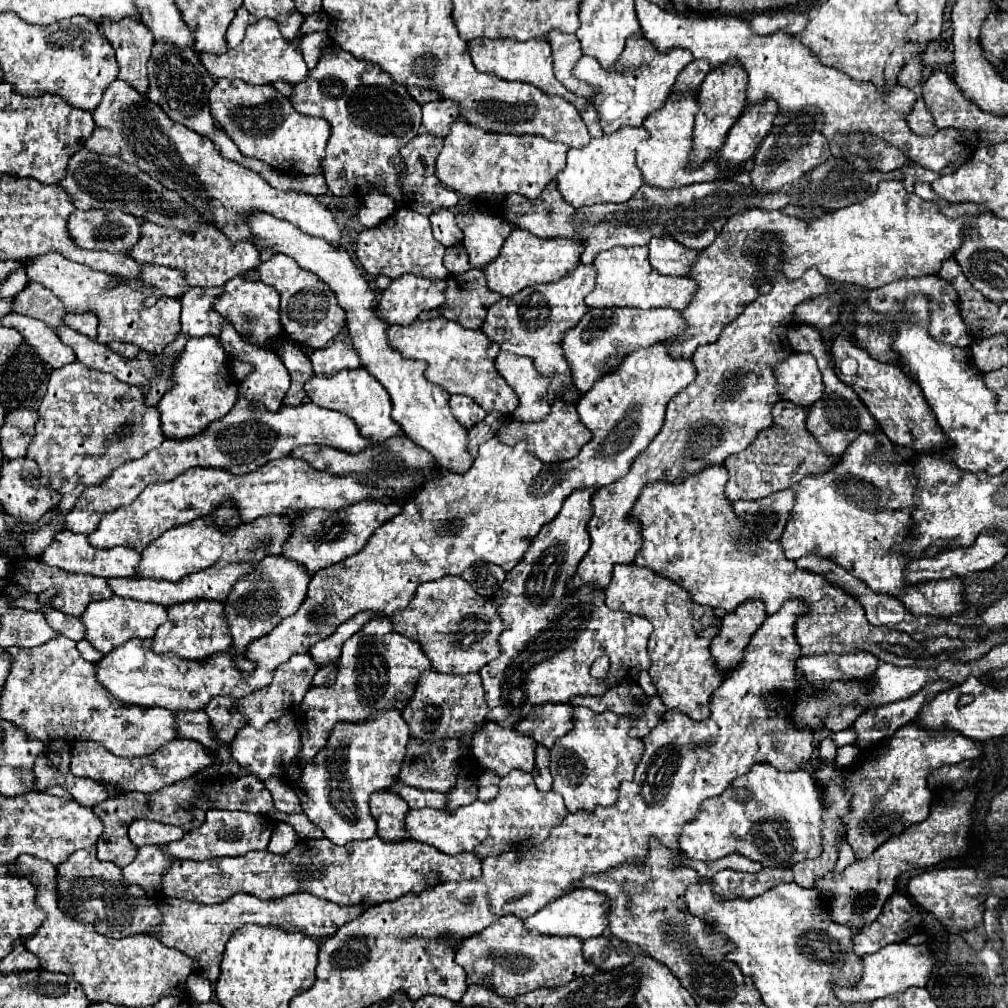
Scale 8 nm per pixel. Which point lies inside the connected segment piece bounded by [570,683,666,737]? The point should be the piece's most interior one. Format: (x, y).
(627, 698)

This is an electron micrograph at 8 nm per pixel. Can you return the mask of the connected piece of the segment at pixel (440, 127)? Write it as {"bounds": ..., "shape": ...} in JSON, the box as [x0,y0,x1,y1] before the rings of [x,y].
{"bounds":[422,99,458,139],"shape":[[[444,99],[422,105],[422,127],[428,135],[434,135],[438,139],[444,139],[450,131],[450,125],[454,123],[458,115],[456,103],[448,103]]]}

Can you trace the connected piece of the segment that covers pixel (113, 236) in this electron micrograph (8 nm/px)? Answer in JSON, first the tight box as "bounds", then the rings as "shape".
{"bounds":[68,209,140,253],"shape":[[[76,209],[68,217],[68,233],[80,249],[126,253],[138,241],[140,219],[122,211],[110,211],[106,217],[104,211]]]}

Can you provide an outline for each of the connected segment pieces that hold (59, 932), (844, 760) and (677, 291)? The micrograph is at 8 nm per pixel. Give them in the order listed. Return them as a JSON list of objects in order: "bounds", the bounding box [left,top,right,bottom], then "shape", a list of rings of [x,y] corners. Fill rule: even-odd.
[{"bounds":[10,855,192,1007],"shape":[[[20,855],[10,863],[10,871],[16,875],[28,875],[36,887],[36,905],[46,913],[46,919],[38,931],[24,941],[24,947],[40,959],[44,971],[60,971],[82,985],[86,997],[94,1003],[110,1001],[130,1007],[150,1007],[162,997],[184,997],[186,979],[192,973],[192,959],[174,947],[158,943],[150,935],[130,935],[124,939],[108,939],[98,935],[90,923],[70,919],[56,907],[56,867],[34,859],[32,855]]]},{"bounds":[836,745,860,767],"shape":[[[854,745],[840,747],[840,749],[838,749],[838,755],[836,755],[836,765],[838,765],[838,767],[850,767],[850,765],[856,763],[858,755],[860,755],[860,751],[858,751],[858,747],[854,747]]]},{"bounds":[586,247,696,309],"shape":[[[612,247],[594,259],[596,267],[596,287],[586,297],[588,307],[670,307],[682,309],[692,299],[696,283],[690,277],[670,277],[656,273],[648,263],[646,247]]]}]

